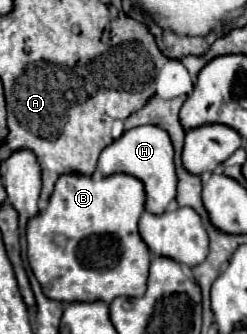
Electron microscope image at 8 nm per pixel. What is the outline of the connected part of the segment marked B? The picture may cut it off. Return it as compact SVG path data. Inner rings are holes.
M70 172L62 174L56 182L56 188L50 196L48 208L28 220L28 262L42 284L42 290L48 298L58 302L92 302L92 300L104 300L112 302L118 296L126 298L138 298L146 292L146 280L148 280L148 268L150 268L150 248L142 240L138 230L138 218L144 212L146 204L146 190L144 184L124 172L100 176L92 174L86 176L82 172ZM56 236L62 236L64 242L58 246L54 242Z

